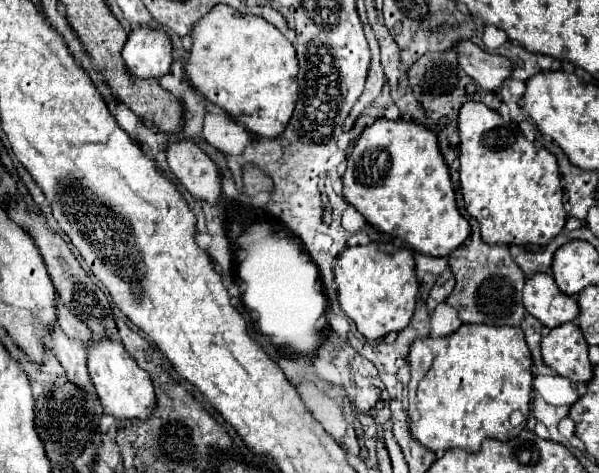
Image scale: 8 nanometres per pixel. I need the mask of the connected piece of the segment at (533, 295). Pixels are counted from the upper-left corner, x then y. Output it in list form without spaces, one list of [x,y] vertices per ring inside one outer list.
[[[535,274],[525,282],[523,304],[547,328],[561,326],[579,316],[579,304],[557,290],[551,274]]]

